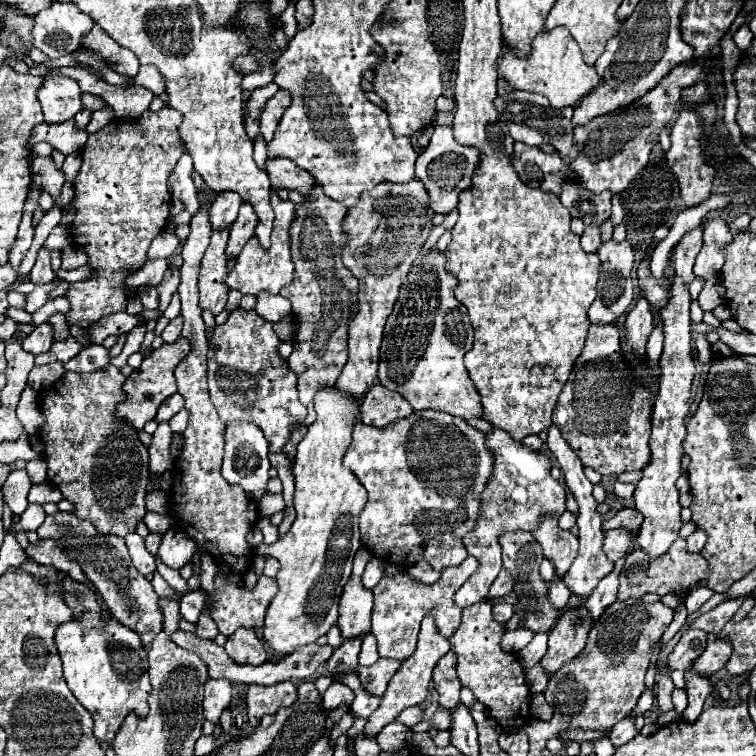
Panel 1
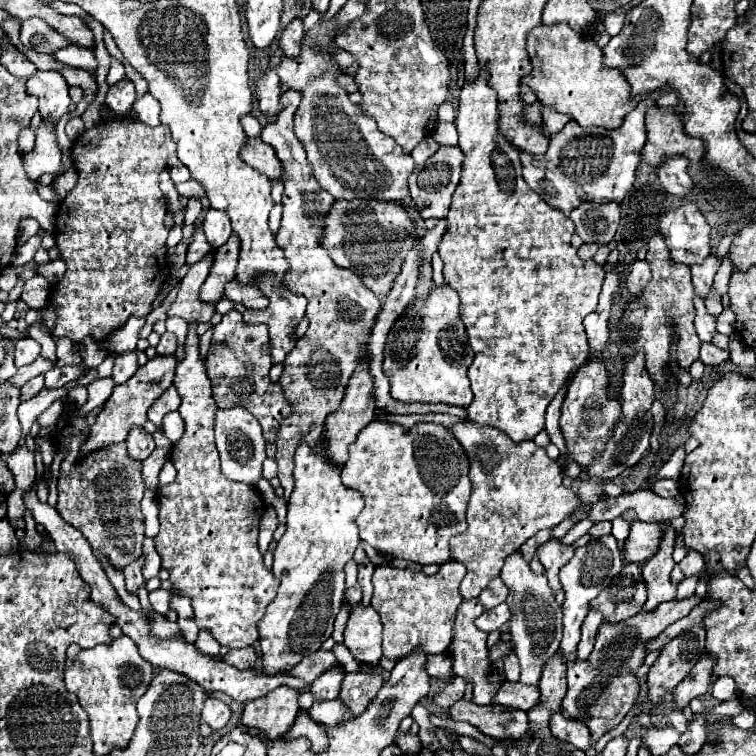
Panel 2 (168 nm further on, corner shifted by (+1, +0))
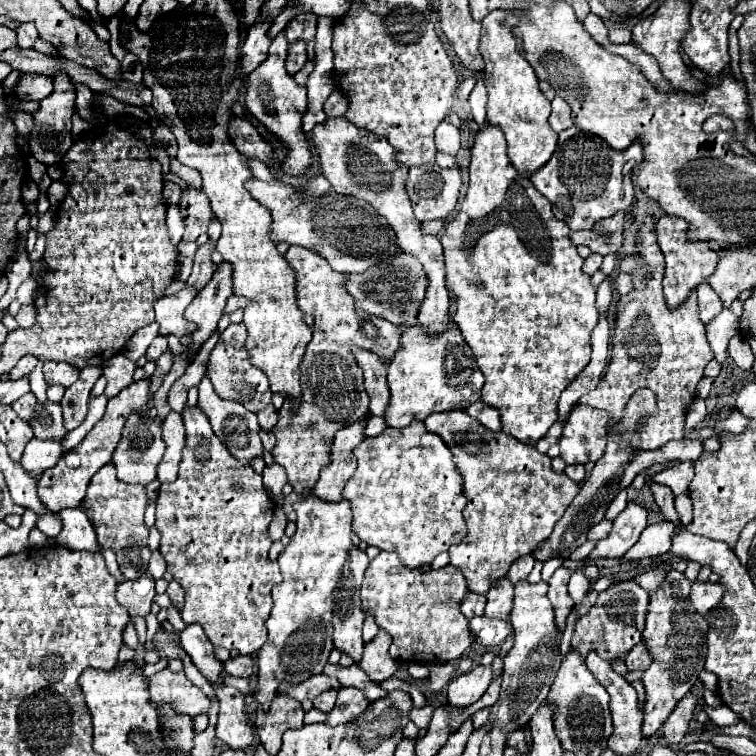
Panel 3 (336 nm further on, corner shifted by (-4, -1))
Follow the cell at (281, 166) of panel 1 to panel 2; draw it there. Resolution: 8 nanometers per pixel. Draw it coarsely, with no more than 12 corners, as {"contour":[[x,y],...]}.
{"contour":[[259,136],[245,140],[241,158],[279,180],[281,162]]}

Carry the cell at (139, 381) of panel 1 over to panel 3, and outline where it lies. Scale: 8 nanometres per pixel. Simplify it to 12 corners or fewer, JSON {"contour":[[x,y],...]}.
{"contour":[[150,379],[108,399],[104,417],[38,481],[52,513],[80,505],[112,461],[128,415],[144,413]]}

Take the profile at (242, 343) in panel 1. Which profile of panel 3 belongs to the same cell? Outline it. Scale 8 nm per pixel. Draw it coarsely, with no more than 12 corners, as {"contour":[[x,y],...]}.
{"contour":[[230,323],[208,359],[218,397],[240,401],[272,431],[268,377],[250,363],[244,323]]}

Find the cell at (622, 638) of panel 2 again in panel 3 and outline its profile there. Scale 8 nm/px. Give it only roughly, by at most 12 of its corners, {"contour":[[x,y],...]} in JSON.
{"contour":[[694,583],[690,603],[706,615],[722,599],[722,585]]}

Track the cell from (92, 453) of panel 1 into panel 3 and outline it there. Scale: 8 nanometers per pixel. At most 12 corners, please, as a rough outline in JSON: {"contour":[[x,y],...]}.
{"contour":[[98,471],[80,507],[124,577],[146,573],[146,489]]}

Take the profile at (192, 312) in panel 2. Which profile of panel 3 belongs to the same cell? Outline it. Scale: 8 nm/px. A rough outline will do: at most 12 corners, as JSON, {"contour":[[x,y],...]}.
{"contour":[[196,287],[158,299],[154,311],[160,335],[182,337],[196,331],[184,317]]}

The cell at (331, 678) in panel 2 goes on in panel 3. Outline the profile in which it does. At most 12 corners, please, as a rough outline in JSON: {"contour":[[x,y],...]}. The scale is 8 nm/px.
{"contour":[[328,689],[314,699],[314,707],[326,713],[334,709],[336,689]]}

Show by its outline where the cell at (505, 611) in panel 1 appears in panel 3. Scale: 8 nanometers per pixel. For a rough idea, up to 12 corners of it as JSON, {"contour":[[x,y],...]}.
{"contour":[[474,617],[478,643],[496,647],[512,631],[510,621]]}

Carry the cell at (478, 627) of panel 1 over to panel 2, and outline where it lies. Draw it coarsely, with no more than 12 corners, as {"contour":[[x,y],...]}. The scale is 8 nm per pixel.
{"contour":[[479,598],[463,600],[449,646],[455,676],[473,684],[473,702],[491,704],[487,634],[473,620]]}

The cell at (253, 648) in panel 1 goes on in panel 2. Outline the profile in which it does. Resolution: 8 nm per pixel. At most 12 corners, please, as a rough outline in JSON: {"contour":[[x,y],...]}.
{"contour":[[251,646],[229,650],[223,656],[227,664],[249,670],[257,660]]}

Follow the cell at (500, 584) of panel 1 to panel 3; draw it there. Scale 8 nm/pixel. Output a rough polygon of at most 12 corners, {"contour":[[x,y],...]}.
{"contour":[[508,577],[486,593],[486,617],[508,619],[514,587]]}

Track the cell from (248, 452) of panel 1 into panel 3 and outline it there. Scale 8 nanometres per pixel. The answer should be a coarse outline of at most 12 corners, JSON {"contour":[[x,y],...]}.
{"contour":[[208,375],[198,405],[244,463],[262,457],[260,425],[238,401],[216,397]]}

